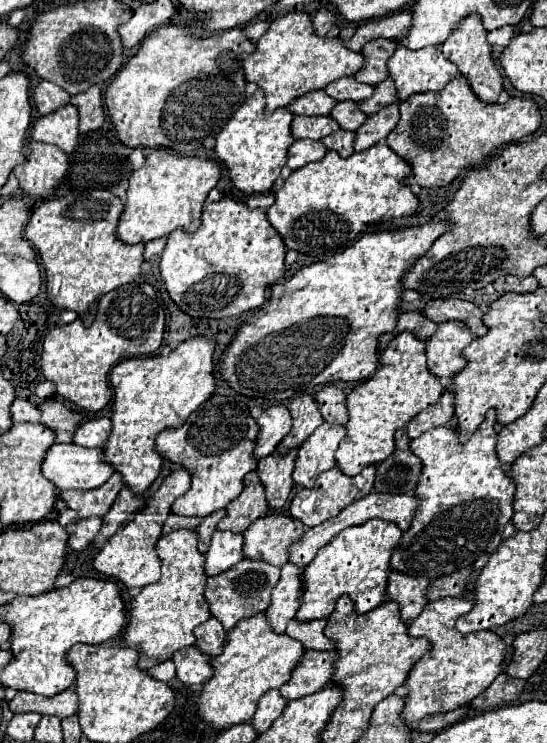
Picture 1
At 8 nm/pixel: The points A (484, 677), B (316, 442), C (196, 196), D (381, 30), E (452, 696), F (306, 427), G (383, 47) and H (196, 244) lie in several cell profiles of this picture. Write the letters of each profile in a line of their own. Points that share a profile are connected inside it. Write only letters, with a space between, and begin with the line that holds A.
A E
B
C
D
F
G
H

